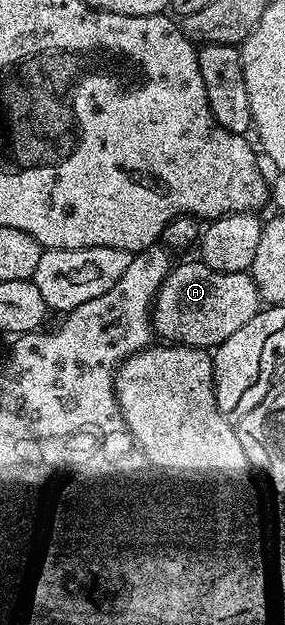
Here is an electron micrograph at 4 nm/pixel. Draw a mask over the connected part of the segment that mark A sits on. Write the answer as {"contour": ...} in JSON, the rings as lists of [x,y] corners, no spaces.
{"contour":[[[181,263],[170,270],[153,299],[153,330],[162,340],[183,347],[216,349],[231,333],[243,329],[263,306],[259,289],[249,271],[223,273],[205,263]]]}

